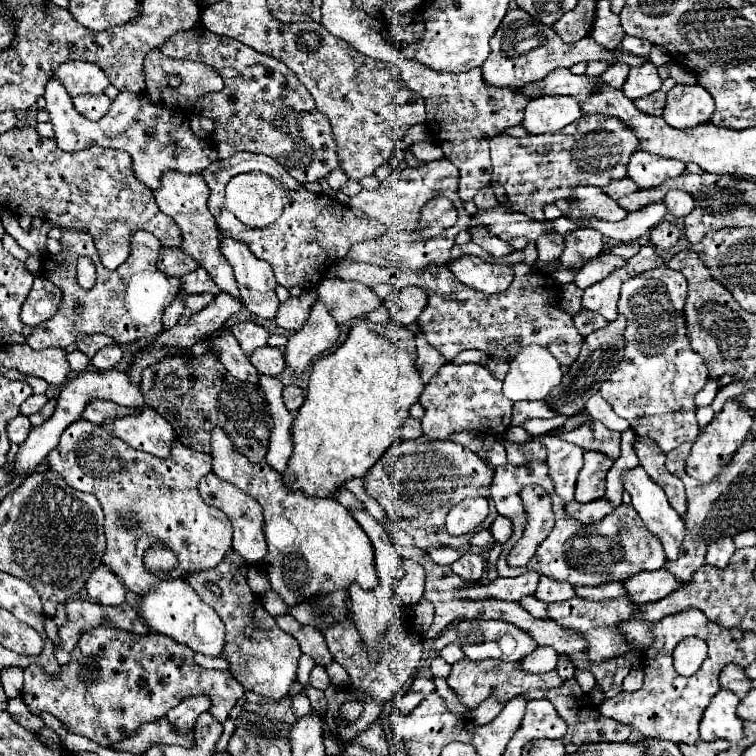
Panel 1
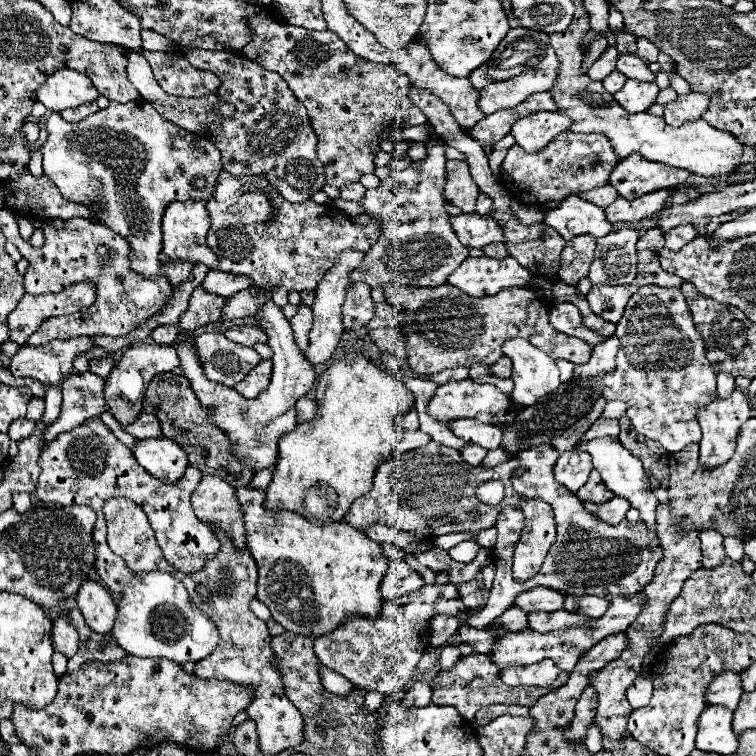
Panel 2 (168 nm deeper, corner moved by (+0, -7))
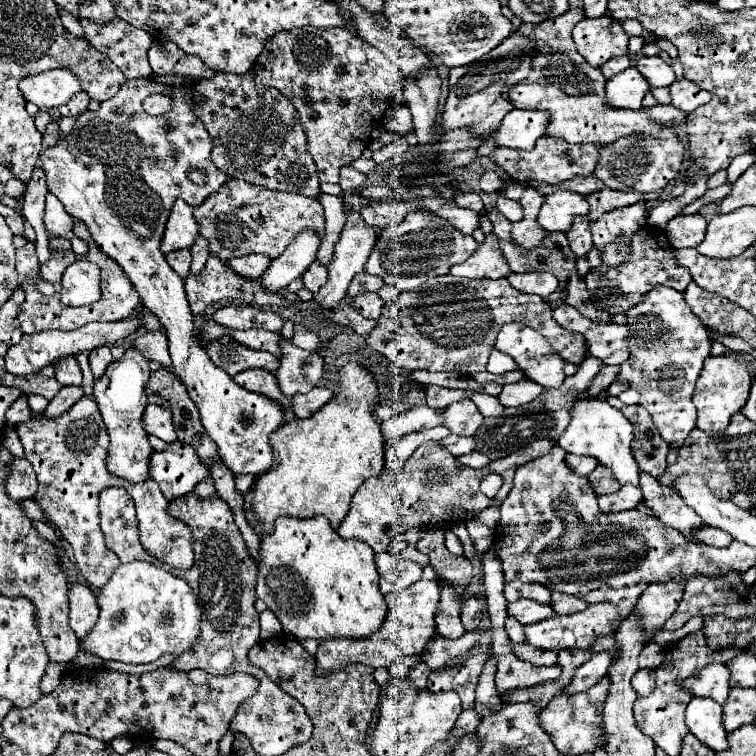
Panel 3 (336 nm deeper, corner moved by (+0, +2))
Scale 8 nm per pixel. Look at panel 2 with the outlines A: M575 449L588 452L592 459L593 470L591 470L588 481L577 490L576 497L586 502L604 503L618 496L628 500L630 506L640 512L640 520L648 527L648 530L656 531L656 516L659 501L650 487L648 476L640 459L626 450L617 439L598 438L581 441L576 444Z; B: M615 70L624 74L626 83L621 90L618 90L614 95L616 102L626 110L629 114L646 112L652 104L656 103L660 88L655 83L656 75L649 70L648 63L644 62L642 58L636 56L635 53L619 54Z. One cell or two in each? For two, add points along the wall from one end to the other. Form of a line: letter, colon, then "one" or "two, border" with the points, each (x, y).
A: two, border (593, 468), (599, 473), (603, 483), (615, 494)
B: two, border (626, 79), (634, 78), (636, 80), (654, 82)

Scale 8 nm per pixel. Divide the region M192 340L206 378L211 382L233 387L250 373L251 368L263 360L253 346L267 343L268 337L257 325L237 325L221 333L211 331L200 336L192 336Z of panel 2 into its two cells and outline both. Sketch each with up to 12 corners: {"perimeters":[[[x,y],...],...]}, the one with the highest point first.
{"perimeters":[[[237,325],[224,331],[225,337],[253,348],[267,343],[257,325]],[[211,331],[192,340],[206,378],[235,386],[263,360]]]}

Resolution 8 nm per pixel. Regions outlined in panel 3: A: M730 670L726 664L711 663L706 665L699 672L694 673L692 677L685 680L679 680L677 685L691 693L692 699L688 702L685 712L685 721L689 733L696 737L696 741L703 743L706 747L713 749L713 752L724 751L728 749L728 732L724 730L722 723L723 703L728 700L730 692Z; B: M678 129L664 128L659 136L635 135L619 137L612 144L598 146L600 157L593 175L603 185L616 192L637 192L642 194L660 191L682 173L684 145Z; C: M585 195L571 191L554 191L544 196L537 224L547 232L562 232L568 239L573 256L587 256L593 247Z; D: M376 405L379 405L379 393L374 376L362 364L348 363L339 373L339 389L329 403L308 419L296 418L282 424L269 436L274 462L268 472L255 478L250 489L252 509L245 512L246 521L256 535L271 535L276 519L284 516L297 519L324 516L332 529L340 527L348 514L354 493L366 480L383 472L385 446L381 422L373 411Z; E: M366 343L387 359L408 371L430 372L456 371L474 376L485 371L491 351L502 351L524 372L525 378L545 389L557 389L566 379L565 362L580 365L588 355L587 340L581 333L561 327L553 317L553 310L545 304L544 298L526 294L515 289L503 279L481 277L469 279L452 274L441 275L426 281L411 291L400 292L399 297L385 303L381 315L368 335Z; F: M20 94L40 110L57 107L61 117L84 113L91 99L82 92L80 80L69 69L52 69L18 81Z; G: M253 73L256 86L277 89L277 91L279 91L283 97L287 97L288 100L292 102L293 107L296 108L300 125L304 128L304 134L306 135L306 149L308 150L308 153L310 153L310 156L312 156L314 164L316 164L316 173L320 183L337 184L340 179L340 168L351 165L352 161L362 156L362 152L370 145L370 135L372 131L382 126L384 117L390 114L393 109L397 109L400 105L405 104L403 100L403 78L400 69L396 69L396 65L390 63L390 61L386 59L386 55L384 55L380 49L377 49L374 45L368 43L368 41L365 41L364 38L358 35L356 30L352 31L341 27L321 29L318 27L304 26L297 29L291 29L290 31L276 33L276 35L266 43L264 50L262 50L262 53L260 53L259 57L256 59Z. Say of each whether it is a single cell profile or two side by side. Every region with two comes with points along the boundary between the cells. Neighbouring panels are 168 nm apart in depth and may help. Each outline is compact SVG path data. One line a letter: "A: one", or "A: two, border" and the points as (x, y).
A: two, border (692, 696), (707, 696), (722, 705)
B: one
C: two, border (586, 218), (584, 216), (577, 216), (565, 233)
D: one
E: two, border (494, 347), (496, 333), (507, 322), (517, 321), (534, 328), (564, 362)
F: two, border (81, 92), (77, 92), (64, 104), (57, 107)
G: one

